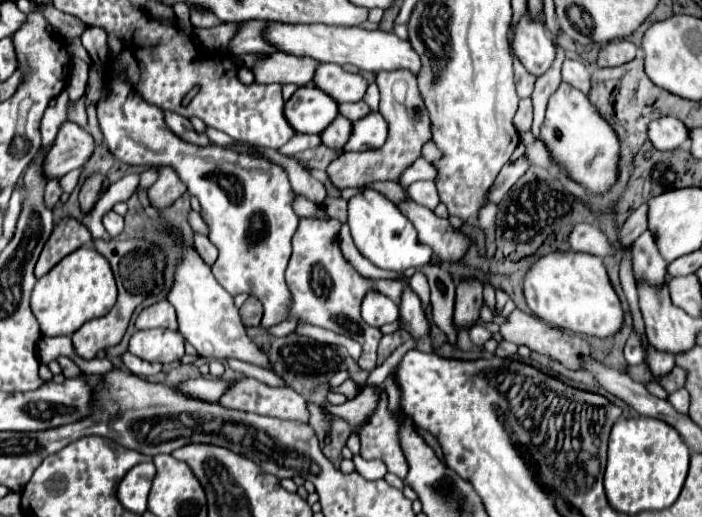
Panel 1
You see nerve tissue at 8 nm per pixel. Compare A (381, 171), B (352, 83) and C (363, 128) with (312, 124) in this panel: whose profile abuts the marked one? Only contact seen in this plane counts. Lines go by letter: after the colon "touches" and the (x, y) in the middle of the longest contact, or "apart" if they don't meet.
A: apart
B: touches (326, 92)
C: apart

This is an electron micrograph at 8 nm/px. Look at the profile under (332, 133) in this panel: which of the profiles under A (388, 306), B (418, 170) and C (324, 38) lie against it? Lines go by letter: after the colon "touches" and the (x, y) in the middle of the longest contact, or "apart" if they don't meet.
A: apart
B: apart
C: apart

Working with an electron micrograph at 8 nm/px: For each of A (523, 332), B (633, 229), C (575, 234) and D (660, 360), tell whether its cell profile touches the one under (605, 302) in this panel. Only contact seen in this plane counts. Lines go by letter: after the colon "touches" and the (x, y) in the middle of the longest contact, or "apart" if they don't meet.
A: touches (555, 325)
B: apart
C: touches (585, 252)
D: apart

